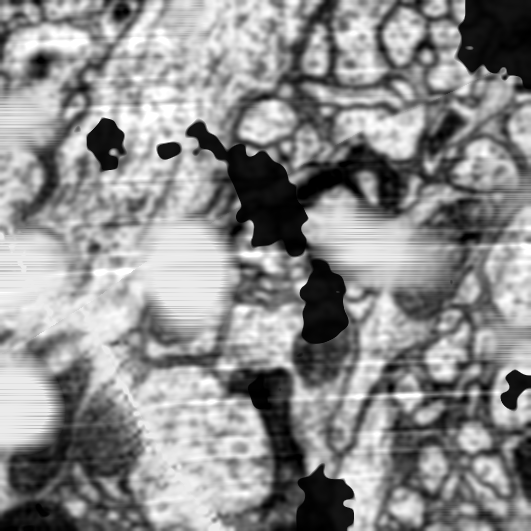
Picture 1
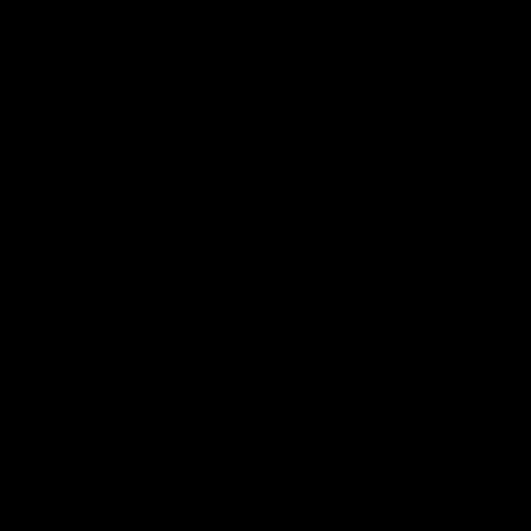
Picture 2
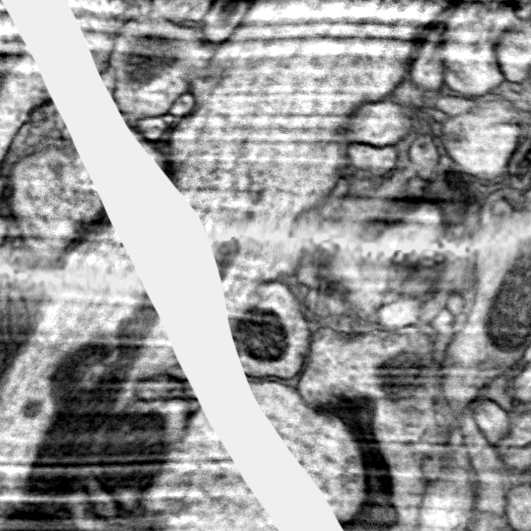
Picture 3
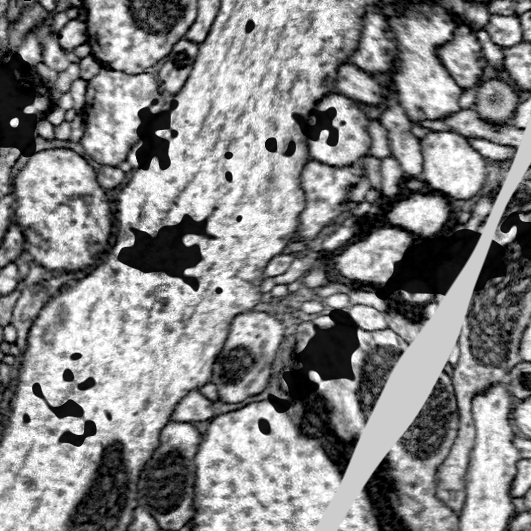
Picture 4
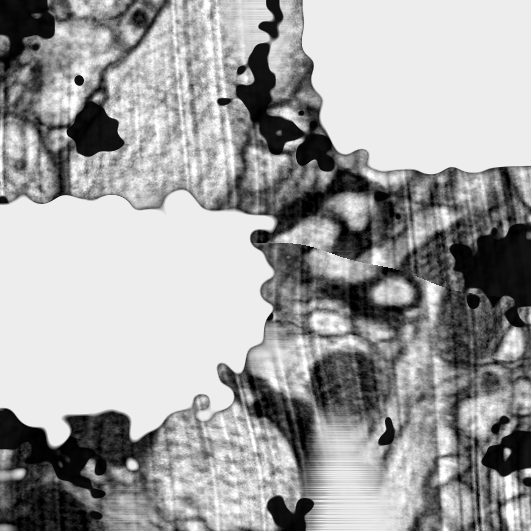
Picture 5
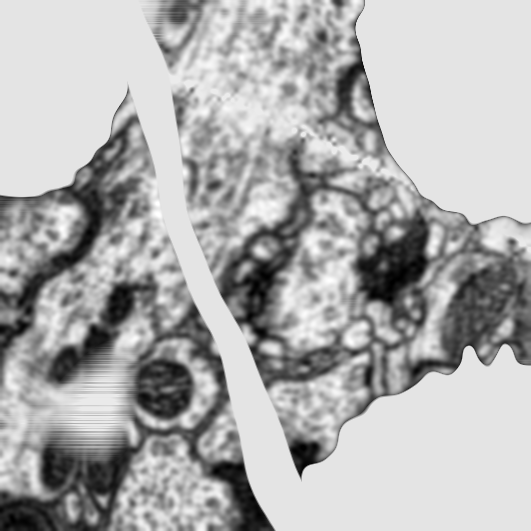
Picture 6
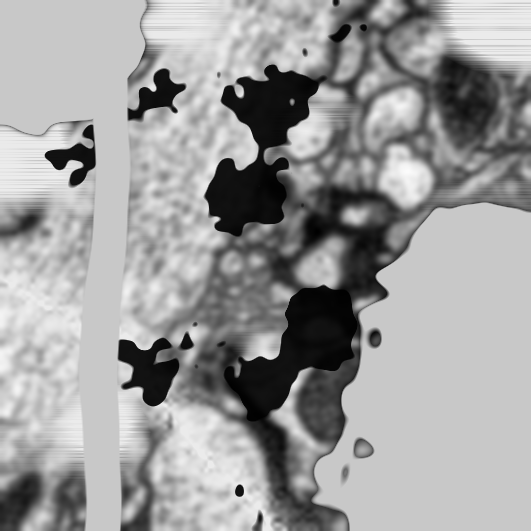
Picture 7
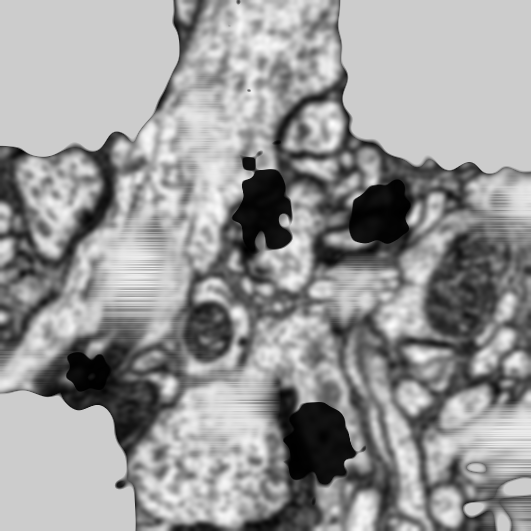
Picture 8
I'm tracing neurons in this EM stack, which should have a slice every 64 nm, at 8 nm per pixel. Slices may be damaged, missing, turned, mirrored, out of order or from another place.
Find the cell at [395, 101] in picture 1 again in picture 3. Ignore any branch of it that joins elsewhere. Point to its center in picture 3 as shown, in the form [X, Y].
[450, 105]

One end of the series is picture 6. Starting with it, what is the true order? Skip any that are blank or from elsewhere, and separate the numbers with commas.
6, 8, 3, 1, 5, 4, 7

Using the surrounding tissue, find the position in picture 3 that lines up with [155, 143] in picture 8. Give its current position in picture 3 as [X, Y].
[225, 126]

